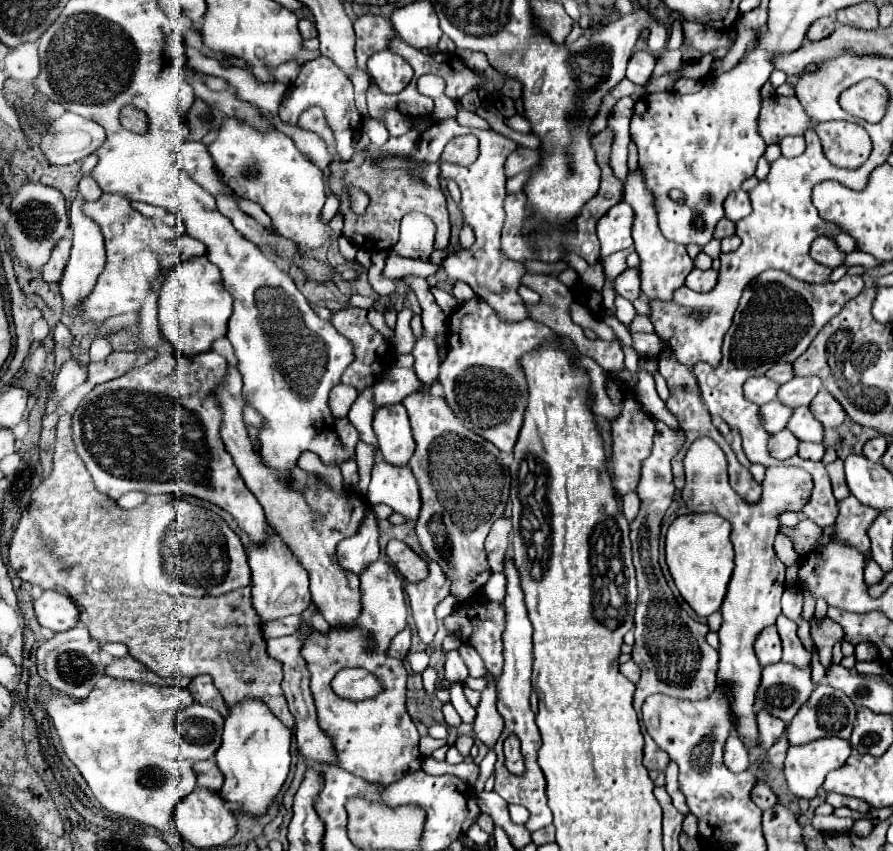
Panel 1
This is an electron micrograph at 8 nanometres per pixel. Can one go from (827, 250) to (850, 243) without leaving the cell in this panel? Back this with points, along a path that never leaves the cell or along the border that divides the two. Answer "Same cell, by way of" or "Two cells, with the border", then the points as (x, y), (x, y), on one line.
Two cells, with the border (829, 237), (829, 239), (833, 240), (835, 244), (837, 244), (839, 249), (845, 254)

